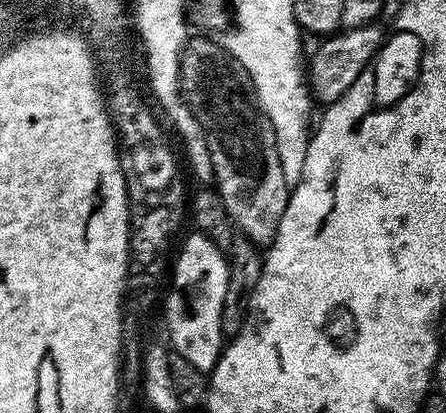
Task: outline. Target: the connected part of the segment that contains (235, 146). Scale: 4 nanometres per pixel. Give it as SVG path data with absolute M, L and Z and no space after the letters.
M192 35L184 42L184 50L180 53L180 91L194 119L198 119L200 130L206 139L212 160L214 185L220 194L224 210L228 212L229 221L241 238L254 242L257 247L271 245L278 231L278 223L286 211L290 186L282 175L274 127L268 122L268 116L260 110L247 73L219 40L211 41L208 37Z

